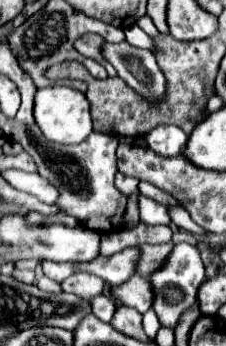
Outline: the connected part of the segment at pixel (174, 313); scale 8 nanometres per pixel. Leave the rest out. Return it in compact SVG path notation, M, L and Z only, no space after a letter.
M177 243L173 247L173 251L169 253L169 257L165 259L165 263L161 265L161 269L153 271L149 281L151 281L151 291L153 291L153 311L159 317L161 327L169 327L175 329L181 321L181 315L191 309L191 305L195 305L197 301L197 289L201 285L201 281L205 279L205 267L201 263L199 257L199 249L189 245L189 243Z

